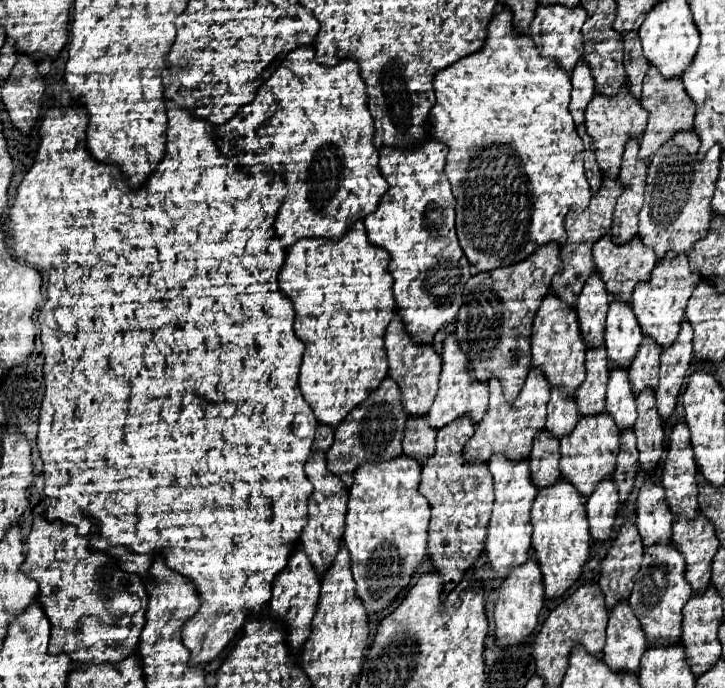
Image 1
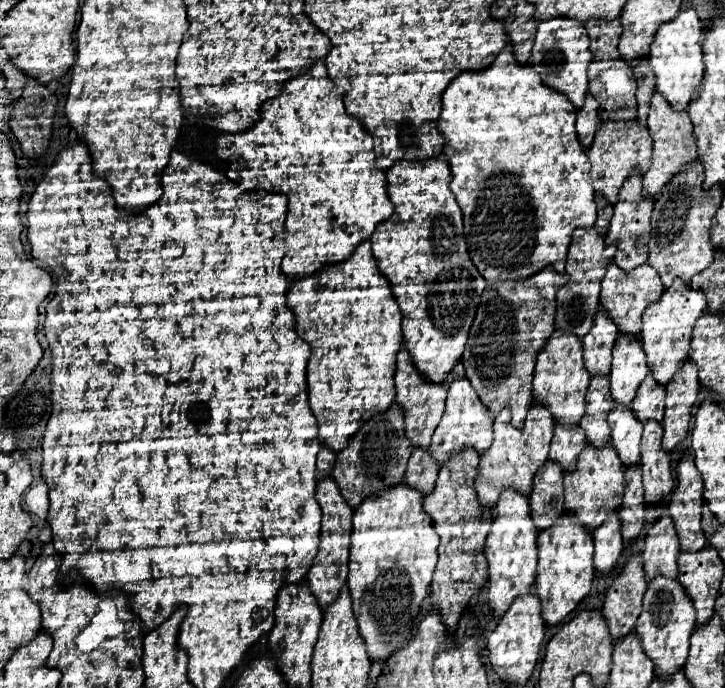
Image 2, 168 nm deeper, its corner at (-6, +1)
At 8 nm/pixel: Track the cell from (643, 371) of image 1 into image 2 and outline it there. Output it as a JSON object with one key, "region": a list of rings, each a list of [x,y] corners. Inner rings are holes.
{"region":[[[648,374],[646,380],[640,384],[638,394],[636,394],[636,398],[630,406],[632,406],[632,412],[636,412],[636,418],[640,418],[640,422],[646,422],[646,420],[662,422],[662,416],[664,416],[664,386],[660,386],[652,378],[652,374]]]}

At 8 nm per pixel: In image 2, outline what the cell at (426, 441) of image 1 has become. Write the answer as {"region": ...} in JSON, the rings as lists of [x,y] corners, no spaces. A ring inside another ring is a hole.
{"region":[[[416,448],[416,452],[408,462],[404,482],[408,486],[414,486],[414,490],[418,490],[422,496],[426,496],[434,490],[436,478],[438,478],[438,466],[434,458],[430,456],[430,452]]]}

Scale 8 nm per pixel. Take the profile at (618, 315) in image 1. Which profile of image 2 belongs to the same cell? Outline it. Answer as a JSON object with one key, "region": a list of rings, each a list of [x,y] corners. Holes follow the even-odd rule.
{"region":[[[618,336],[612,350],[612,372],[610,372],[610,394],[620,406],[630,406],[638,386],[648,374],[646,354],[642,344],[628,336]]]}

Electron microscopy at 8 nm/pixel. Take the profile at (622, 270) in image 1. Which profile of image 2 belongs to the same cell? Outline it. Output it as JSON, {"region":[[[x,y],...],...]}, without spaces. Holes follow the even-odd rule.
{"region":[[[614,262],[608,266],[606,276],[602,280],[602,294],[600,294],[600,304],[606,310],[606,314],[610,314],[612,322],[618,326],[620,334],[632,336],[632,338],[640,338],[640,330],[642,330],[642,314],[644,310],[660,300],[660,294],[664,292],[664,286],[660,282],[660,276],[656,274],[656,270],[648,264],[638,266],[632,270],[632,274],[620,270]]]}

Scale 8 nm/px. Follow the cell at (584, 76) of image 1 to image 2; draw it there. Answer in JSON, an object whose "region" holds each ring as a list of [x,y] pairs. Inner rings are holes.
{"region":[[[592,94],[586,96],[582,110],[578,110],[578,118],[576,118],[576,134],[580,138],[580,144],[584,148],[590,148],[596,130],[600,128],[600,120],[598,120],[598,102],[592,98]]]}

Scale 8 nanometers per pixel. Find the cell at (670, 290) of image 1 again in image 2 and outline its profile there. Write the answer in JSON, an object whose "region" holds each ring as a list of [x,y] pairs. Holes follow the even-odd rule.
{"region":[[[676,278],[674,286],[670,286],[658,302],[654,302],[646,308],[646,312],[642,316],[644,328],[642,328],[640,340],[644,346],[644,354],[648,358],[648,368],[660,386],[666,386],[668,382],[672,382],[674,374],[686,362],[688,350],[690,350],[690,340],[692,340],[692,330],[696,326],[696,320],[704,312],[706,312],[704,292],[700,294],[700,290],[690,290],[690,286],[680,282],[680,278]]]}

